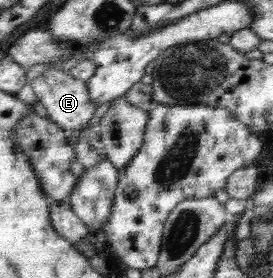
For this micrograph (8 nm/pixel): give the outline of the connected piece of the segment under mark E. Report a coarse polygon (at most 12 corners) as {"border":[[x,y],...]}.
{"border":[[49,69],[31,86],[47,118],[76,133],[98,107],[88,82]]}

